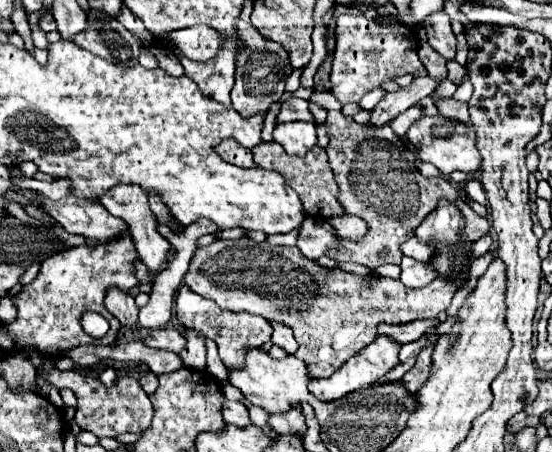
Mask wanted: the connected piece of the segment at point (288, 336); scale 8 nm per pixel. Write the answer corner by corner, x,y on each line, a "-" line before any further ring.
269,322
269,324
273,328
271,342
277,344
277,346
281,346
281,348
285,348
287,354
293,354
293,350
297,348
297,344
295,344
295,338
293,338
291,330
285,328
285,324
281,324
281,322

